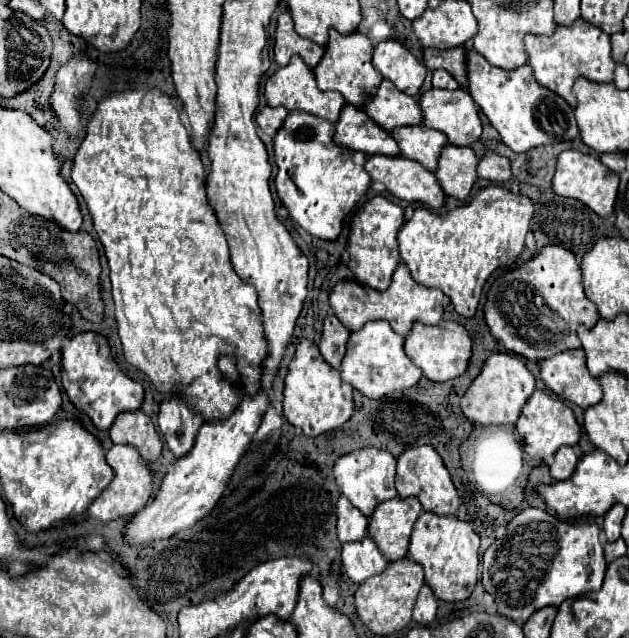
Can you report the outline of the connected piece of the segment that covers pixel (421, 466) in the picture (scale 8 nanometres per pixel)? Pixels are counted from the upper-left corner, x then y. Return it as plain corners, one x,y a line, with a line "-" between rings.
433,445
411,447
397,457
397,493
399,497
417,497
425,511
437,515
453,515
461,503
451,475

